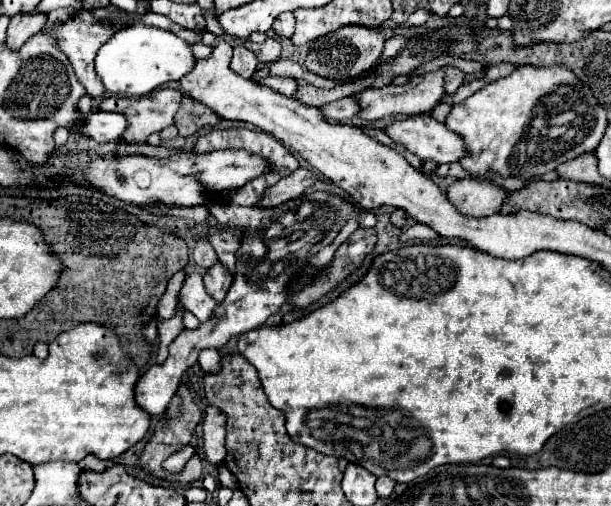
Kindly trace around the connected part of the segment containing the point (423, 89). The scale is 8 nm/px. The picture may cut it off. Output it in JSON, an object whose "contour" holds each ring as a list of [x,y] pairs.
{"contour":[[[445,69],[429,71],[423,75],[411,75],[411,79],[405,85],[387,85],[381,89],[369,87],[361,93],[355,95],[361,105],[359,117],[365,121],[373,119],[383,119],[389,115],[419,115],[419,113],[429,113],[443,97],[445,97]]]}

